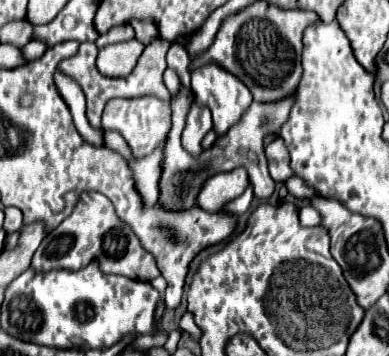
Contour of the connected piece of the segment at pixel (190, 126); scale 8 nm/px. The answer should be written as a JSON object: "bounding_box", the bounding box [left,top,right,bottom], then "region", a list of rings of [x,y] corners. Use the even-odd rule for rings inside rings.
{"bounding_box":[182,103,212,155],"region":[[[192,103],[190,113],[186,117],[186,129],[182,133],[182,147],[188,153],[198,155],[202,151],[200,141],[210,129],[212,129],[212,117],[210,117],[208,107],[200,107],[200,105]]]}

